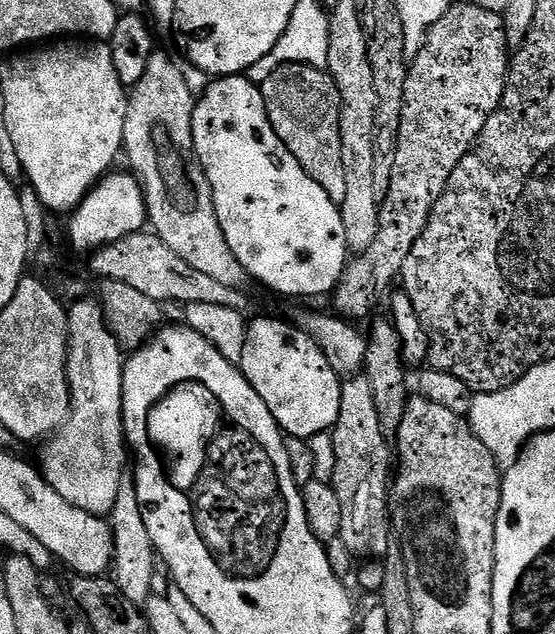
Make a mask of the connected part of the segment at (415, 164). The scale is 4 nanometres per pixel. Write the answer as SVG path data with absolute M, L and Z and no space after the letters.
M470 2L453 3L451 8L434 22L434 26L424 37L422 50L410 61L406 78L406 94L402 102L402 126L398 130L398 150L394 158L394 174L390 174L390 190L380 202L378 234L368 249L353 255L345 264L340 281L331 293L330 301L337 313L345 318L356 316L371 317L376 303L389 295L392 283L401 279L406 258L422 230L426 230L430 214L438 198L446 190L458 162L467 152L471 152L480 131L492 117L504 93L510 67L510 49L504 33L504 18L501 13L482 10Z

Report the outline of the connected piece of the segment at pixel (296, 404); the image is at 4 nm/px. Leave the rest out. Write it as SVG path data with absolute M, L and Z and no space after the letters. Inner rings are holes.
M260 316L248 324L246 346L242 350L239 369L250 382L252 389L260 395L262 402L274 414L276 425L288 436L297 436L300 440L309 440L314 434L329 431L336 425L340 409L340 386L342 377L330 370L330 362L326 362L326 354L295 323L284 320L271 320L268 316Z

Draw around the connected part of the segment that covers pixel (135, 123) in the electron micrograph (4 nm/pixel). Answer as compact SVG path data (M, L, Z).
M160 50L153 51L146 74L130 88L122 152L128 155L131 175L144 189L148 224L155 236L162 238L178 258L190 262L194 270L215 278L222 286L243 289L250 280L248 271L234 258L234 250L222 234L212 187L196 157L192 125L196 101L186 78L182 78L180 64Z

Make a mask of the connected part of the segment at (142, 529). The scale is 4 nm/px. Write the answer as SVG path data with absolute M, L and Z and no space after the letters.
M125 478L122 486L118 486L118 502L114 502L114 506L112 507L110 523L115 542L115 552L112 554L112 566L110 569L111 575L116 575L113 576L114 583L118 586L118 590L122 590L122 594L126 594L126 598L130 602L143 606L154 594L152 583L156 580L158 557L154 542L150 542L150 530L146 530L146 521L142 518L142 506L138 502L138 490L136 489L135 479Z

